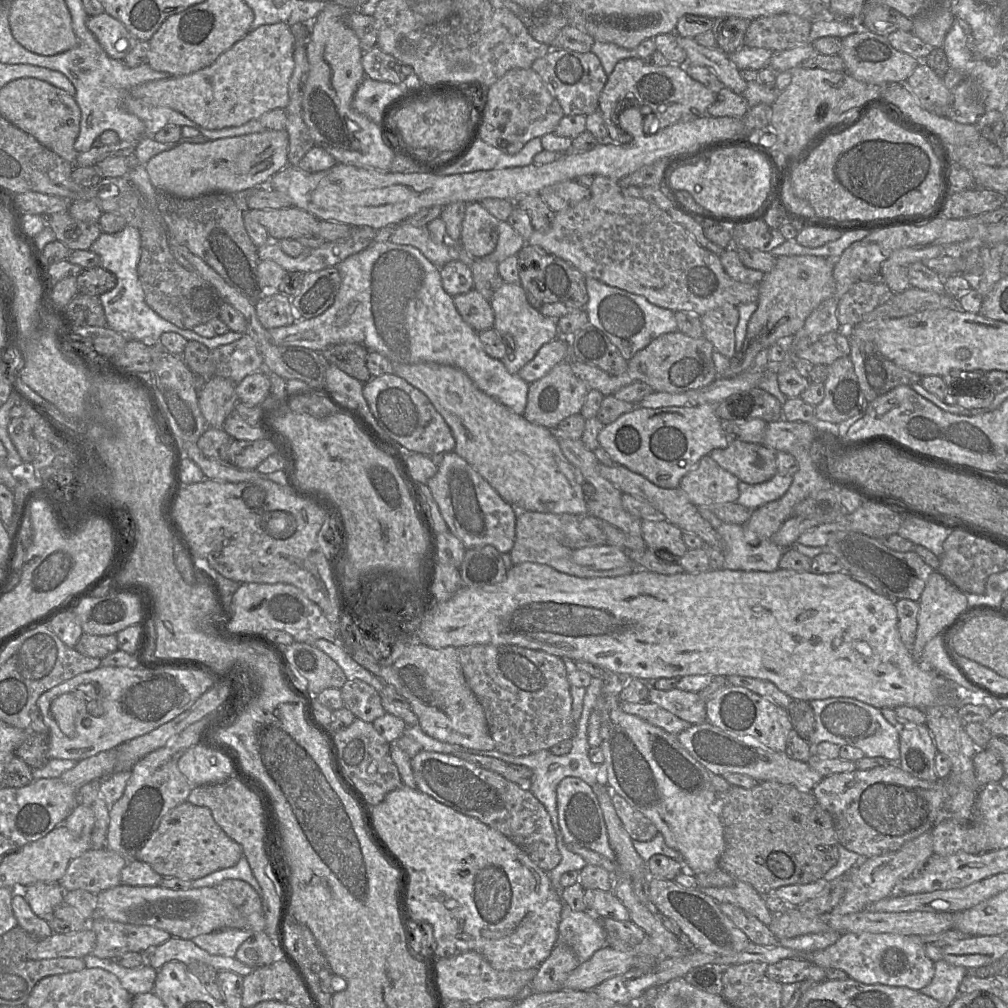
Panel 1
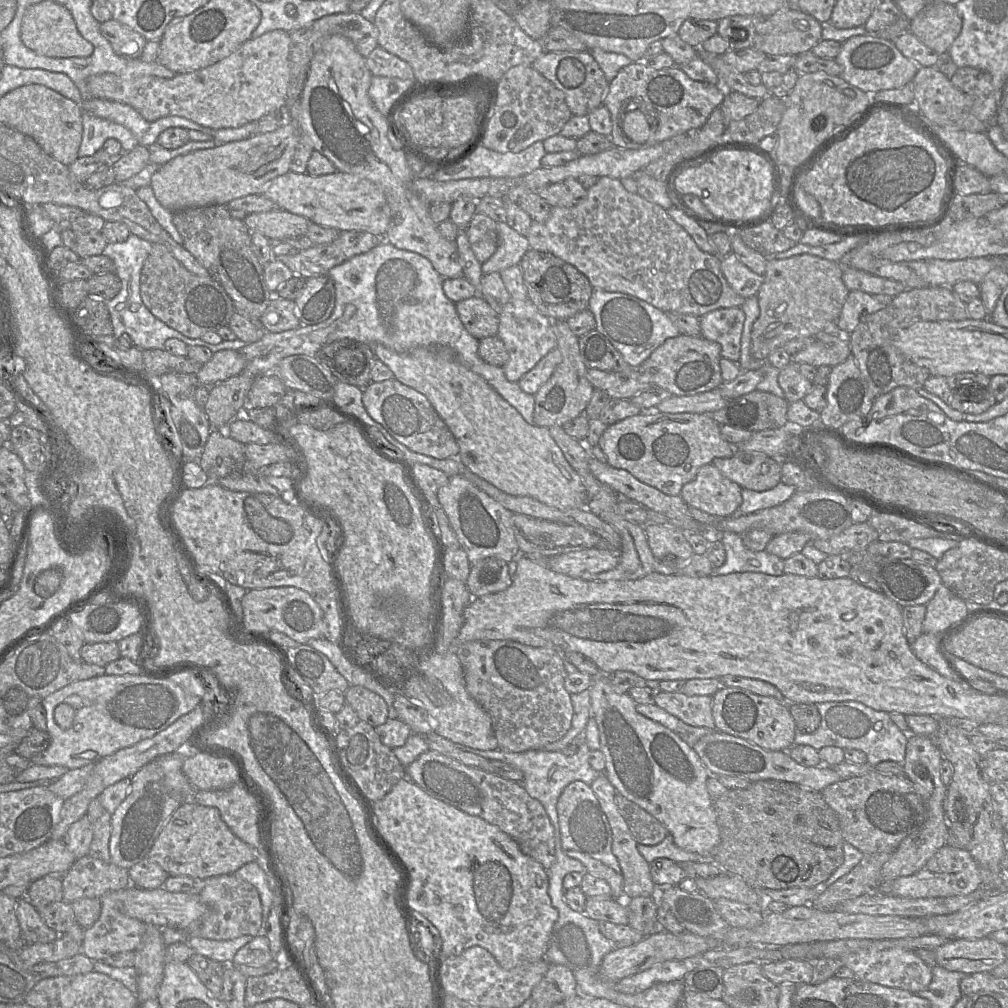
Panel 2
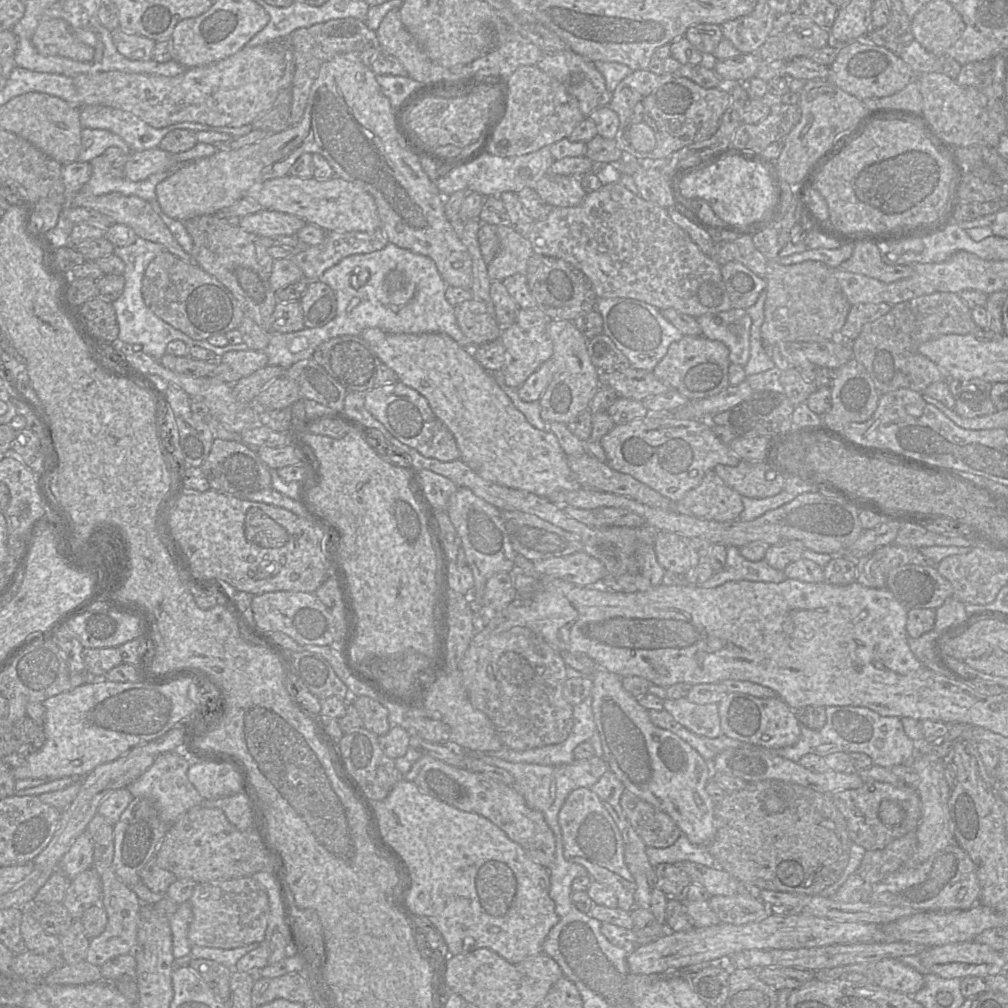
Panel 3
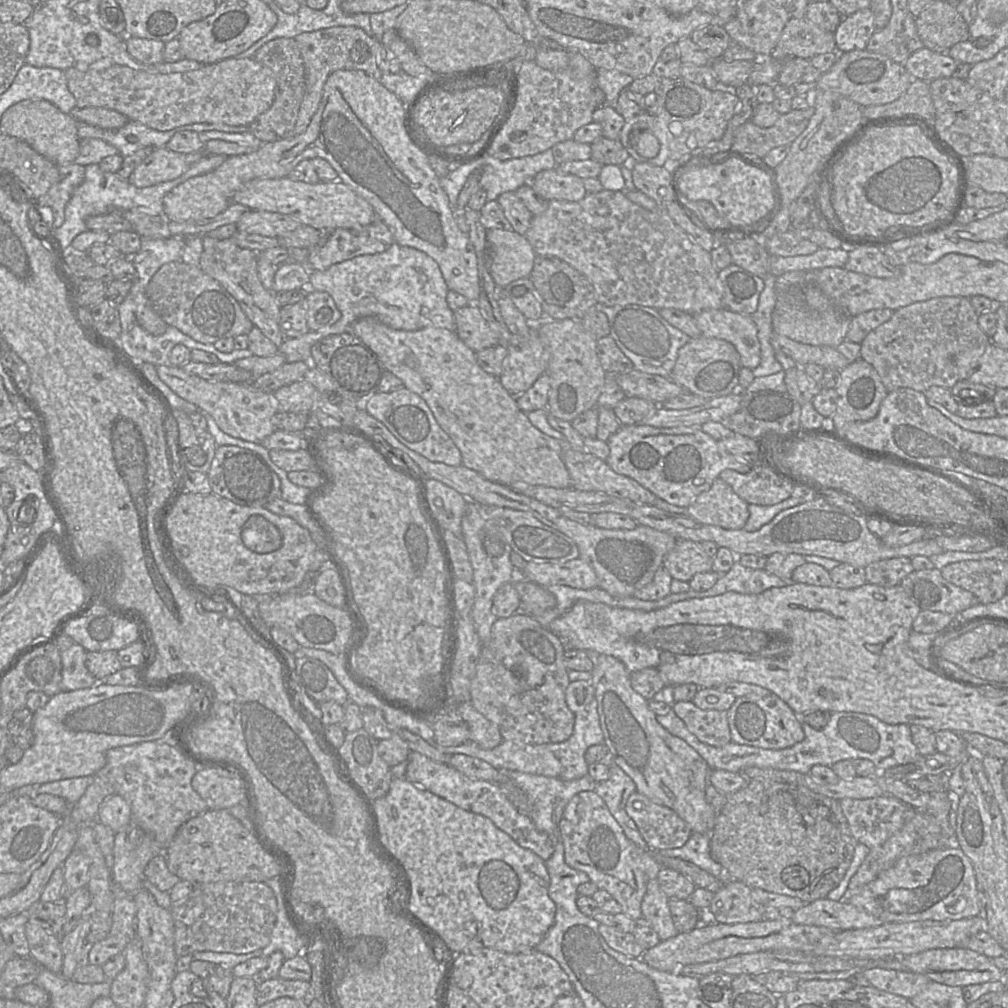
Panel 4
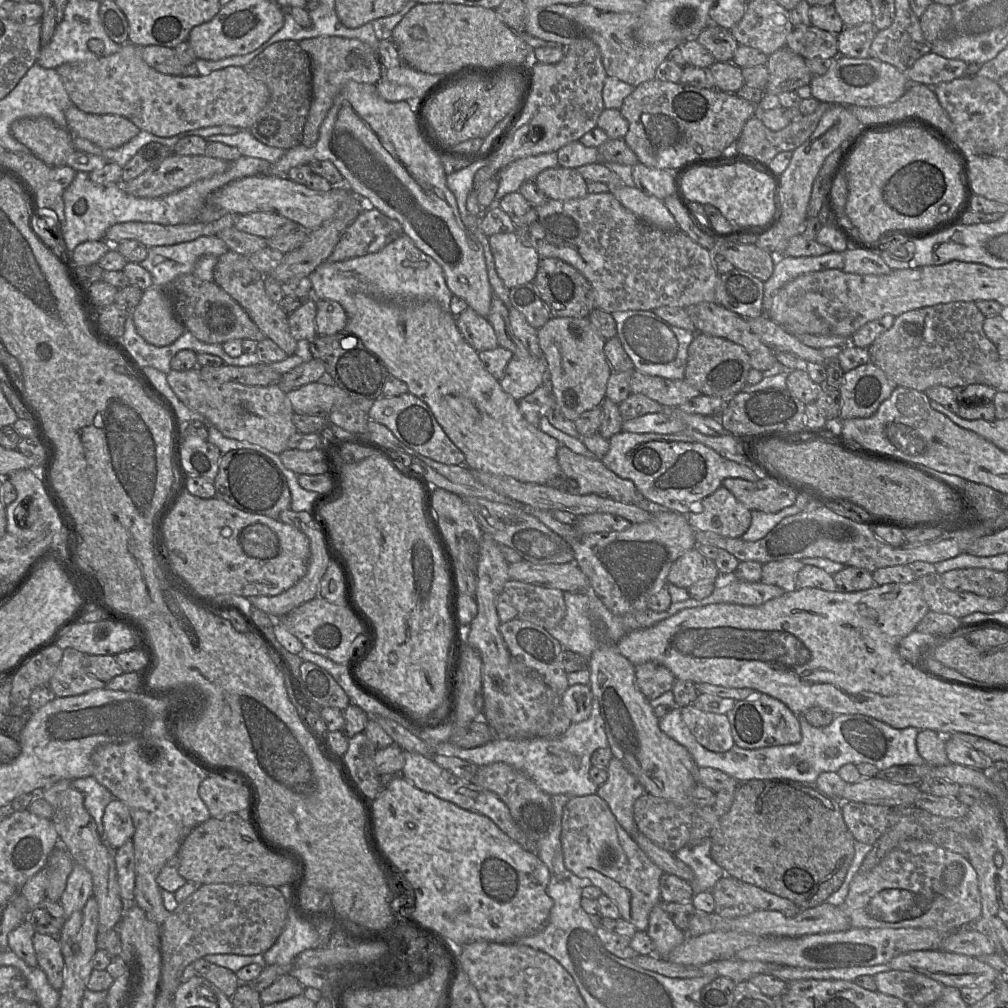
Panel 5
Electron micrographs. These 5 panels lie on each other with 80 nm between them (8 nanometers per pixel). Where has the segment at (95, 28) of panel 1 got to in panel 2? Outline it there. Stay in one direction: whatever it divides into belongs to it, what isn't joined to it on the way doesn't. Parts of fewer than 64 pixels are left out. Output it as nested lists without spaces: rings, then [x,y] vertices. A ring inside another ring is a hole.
[[[114,18],[102,22],[100,29],[117,55],[126,59],[140,58],[147,42],[140,33]]]

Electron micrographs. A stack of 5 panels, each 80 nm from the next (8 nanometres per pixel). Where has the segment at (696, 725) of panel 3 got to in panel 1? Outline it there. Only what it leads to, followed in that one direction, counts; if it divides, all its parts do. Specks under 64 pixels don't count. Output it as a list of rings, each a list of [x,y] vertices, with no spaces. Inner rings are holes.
[[[651,686],[649,700],[691,725],[707,721],[707,701],[704,701],[698,693],[686,692],[678,688],[664,691]]]

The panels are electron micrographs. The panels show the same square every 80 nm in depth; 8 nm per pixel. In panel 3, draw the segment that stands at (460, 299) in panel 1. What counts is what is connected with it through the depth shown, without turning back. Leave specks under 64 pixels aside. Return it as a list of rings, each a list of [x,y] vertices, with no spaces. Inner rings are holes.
[[[473,299],[464,301],[454,306],[454,311],[457,323],[470,346],[477,347],[499,340],[503,328],[498,323],[495,315],[489,314],[485,306],[480,302]]]

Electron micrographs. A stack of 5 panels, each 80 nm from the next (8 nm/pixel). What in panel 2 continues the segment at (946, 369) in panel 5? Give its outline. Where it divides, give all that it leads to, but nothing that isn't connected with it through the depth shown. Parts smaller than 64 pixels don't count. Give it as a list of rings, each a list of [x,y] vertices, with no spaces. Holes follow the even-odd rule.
[[[949,287],[906,289],[893,297],[887,307],[863,317],[855,330],[849,334],[849,339],[852,356],[867,383],[872,398],[876,399],[899,386],[907,386],[915,390],[922,388],[925,381],[931,376],[927,368],[916,365],[894,346],[894,336],[898,332],[921,321],[961,321],[968,318],[970,317],[967,304],[961,301]]]

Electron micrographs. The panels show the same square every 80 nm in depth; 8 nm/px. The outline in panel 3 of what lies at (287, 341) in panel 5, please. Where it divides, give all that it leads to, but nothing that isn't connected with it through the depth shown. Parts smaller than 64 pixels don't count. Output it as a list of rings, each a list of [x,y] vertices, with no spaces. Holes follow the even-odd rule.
[[[215,214],[187,219],[184,225],[193,240],[191,255],[195,263],[232,293],[244,317],[252,319],[266,333],[273,333],[271,316],[278,299],[269,283],[269,276],[257,262],[253,236],[240,225],[231,225],[228,219]]]

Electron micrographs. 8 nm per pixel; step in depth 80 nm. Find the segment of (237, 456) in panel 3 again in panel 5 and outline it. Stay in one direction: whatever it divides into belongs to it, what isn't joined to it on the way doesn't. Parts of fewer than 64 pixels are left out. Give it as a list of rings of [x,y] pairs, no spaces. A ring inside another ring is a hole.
[[[256,445],[256,449],[231,450],[222,454],[218,473],[213,481],[215,497],[248,512],[278,519],[283,510],[290,509],[291,493],[282,472],[279,455]]]

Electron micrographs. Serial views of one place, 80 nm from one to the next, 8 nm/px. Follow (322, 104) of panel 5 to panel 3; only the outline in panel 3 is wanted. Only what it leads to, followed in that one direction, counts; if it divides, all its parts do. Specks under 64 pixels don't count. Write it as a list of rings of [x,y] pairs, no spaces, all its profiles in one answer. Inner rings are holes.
[[[352,17],[332,19],[307,28],[296,29],[290,35],[290,44],[292,45],[295,63],[290,126],[296,125],[301,121],[311,86],[324,62],[331,60],[337,55],[347,54],[356,57],[364,65],[370,67],[373,58],[381,49],[376,32],[369,29],[365,22]]]

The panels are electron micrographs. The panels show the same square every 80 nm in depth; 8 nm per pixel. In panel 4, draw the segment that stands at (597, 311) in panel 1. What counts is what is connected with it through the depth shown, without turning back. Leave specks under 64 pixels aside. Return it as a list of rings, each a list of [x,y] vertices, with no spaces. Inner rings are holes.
[[[641,305],[601,308],[608,316],[610,336],[632,361],[634,370],[669,378],[675,366],[679,349],[691,338],[670,325],[654,308]]]

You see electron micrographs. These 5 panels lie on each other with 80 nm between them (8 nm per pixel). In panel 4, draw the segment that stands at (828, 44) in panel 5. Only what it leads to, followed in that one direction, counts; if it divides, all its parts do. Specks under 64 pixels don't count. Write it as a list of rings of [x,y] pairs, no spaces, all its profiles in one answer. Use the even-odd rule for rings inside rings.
[[[790,17],[776,47],[767,59],[783,61],[798,57],[812,57],[836,51],[834,32],[818,27],[807,18]]]

